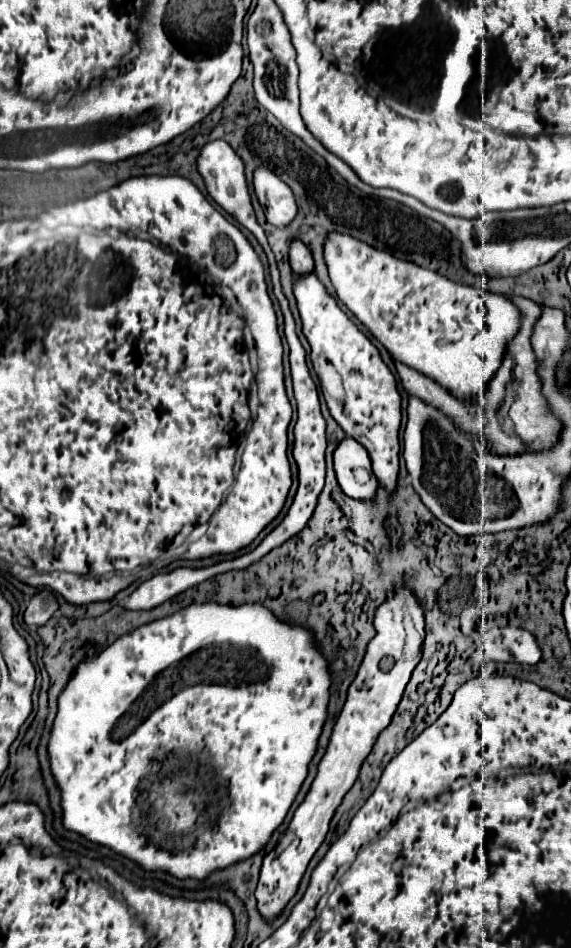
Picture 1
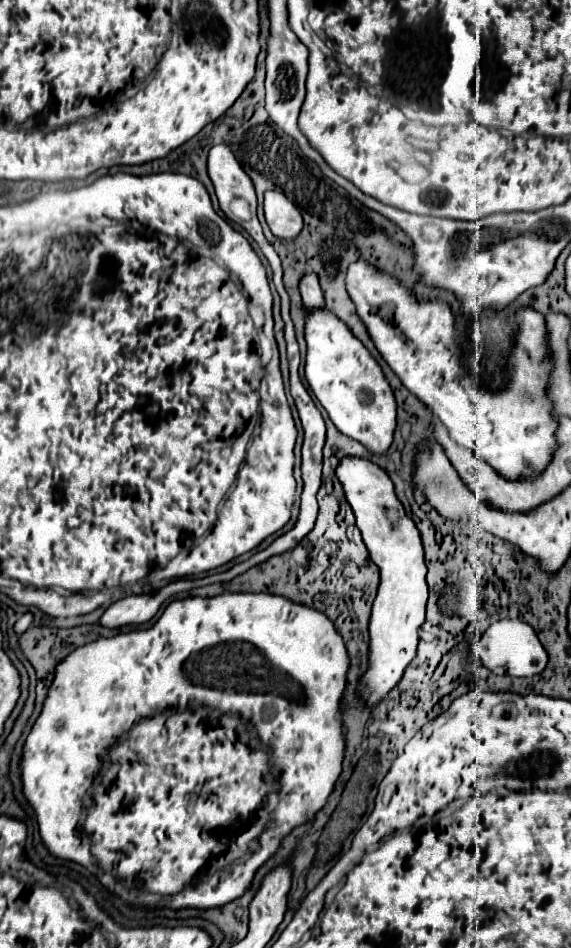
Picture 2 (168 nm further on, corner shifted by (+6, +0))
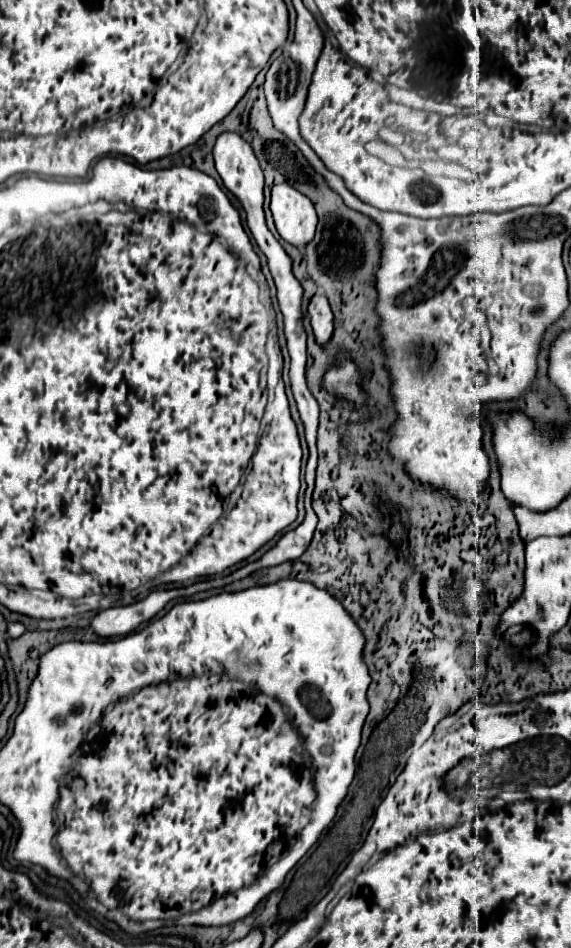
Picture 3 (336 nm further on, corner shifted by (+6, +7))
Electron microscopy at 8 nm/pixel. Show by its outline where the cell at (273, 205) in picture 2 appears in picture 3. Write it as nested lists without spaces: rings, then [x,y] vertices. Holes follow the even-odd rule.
[[[288,183],[272,187],[270,211],[280,237],[296,247],[304,247],[314,237],[318,223],[312,201]]]

